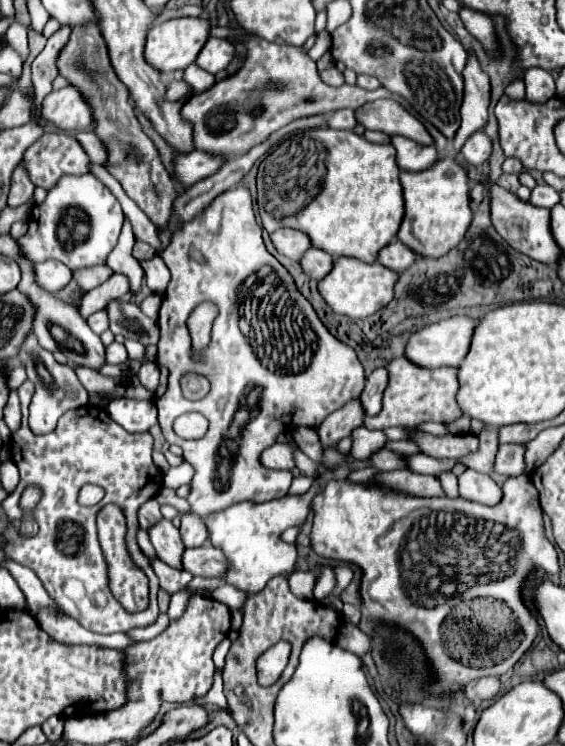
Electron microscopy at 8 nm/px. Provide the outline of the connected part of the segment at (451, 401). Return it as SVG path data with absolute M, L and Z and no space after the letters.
M397 357L389 361L385 369L389 373L389 383L383 393L383 409L379 415L365 419L367 429L387 429L397 427L397 423L423 423L423 421L447 423L463 415L455 401L455 393L459 389L455 367L441 367L429 371L409 363L405 357Z

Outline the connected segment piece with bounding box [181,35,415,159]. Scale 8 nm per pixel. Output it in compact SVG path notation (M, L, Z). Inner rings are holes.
M257 35L243 39L247 47L247 61L241 71L217 81L211 89L191 95L183 105L181 117L193 125L193 147L205 153L221 153L221 157L237 157L247 153L251 147L263 143L277 129L311 115L327 115L337 109L357 109L369 101L383 97L397 99L411 113L415 113L405 99L387 91L385 87L367 91L357 85L329 87L321 81L315 61L309 59L303 47L269 43ZM231 109L231 111L229 111Z

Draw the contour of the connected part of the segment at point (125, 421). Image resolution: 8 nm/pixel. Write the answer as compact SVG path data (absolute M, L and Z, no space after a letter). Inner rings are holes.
M115 399L107 405L107 413L113 417L113 421L131 433L149 431L153 425L157 425L157 407L153 401Z

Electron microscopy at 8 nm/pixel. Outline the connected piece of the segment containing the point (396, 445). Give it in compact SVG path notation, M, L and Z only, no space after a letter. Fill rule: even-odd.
M388 441L385 445L386 449L391 451L399 452L405 455L413 455L420 452L420 449L412 441Z

